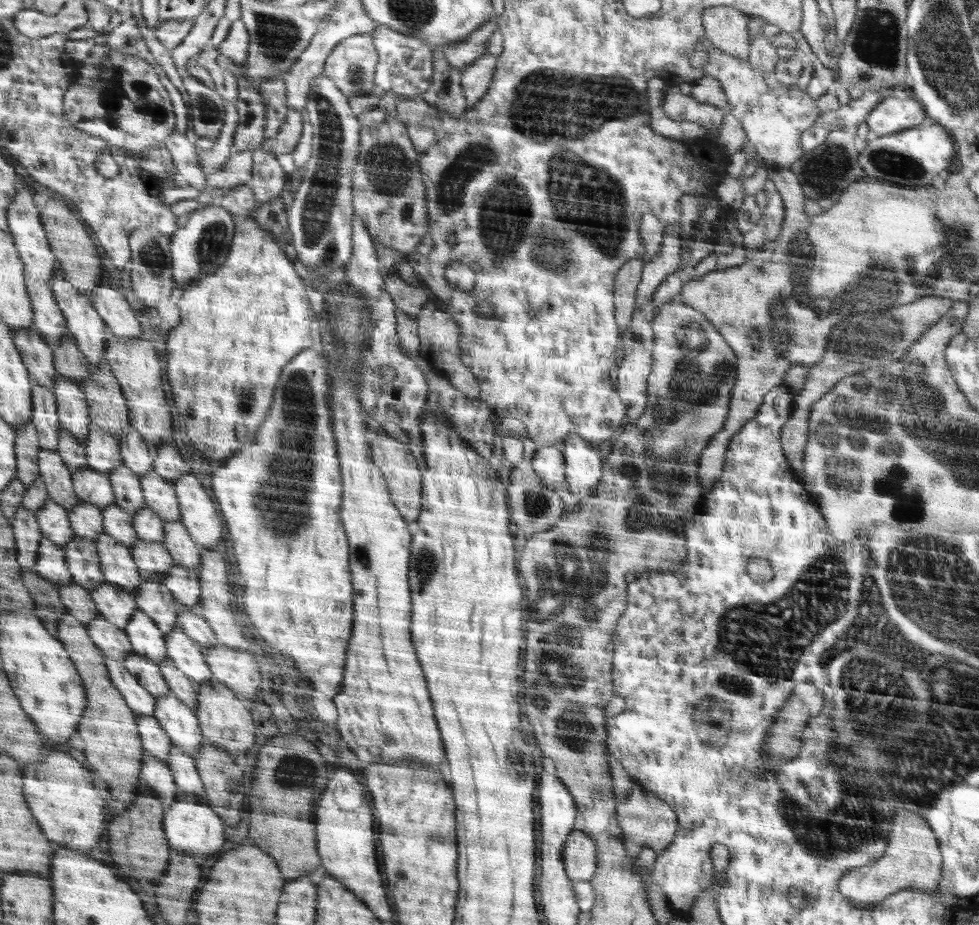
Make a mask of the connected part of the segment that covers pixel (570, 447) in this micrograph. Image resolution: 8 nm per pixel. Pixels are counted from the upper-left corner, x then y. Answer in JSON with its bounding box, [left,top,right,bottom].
[561,433,603,496]

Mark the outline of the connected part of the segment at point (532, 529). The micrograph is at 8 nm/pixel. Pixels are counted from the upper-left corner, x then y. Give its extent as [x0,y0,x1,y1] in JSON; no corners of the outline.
[510,459,564,536]

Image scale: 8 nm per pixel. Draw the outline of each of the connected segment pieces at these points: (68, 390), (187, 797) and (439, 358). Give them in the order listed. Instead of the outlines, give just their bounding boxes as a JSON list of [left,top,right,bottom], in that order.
[[55,375,94,446],[165,792,226,861],[414,298,480,400]]

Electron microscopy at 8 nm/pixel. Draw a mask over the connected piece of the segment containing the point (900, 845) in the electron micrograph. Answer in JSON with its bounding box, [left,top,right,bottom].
[839,810,943,905]

